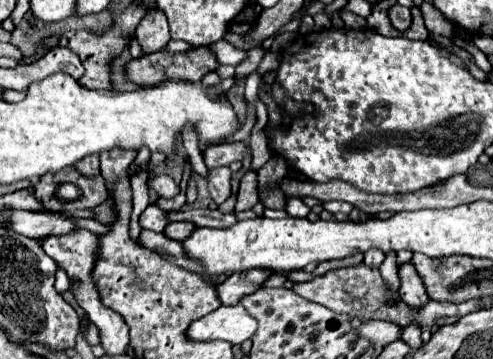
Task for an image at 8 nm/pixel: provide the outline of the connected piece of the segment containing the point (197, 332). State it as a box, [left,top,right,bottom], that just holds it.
[188,307,258,343]

